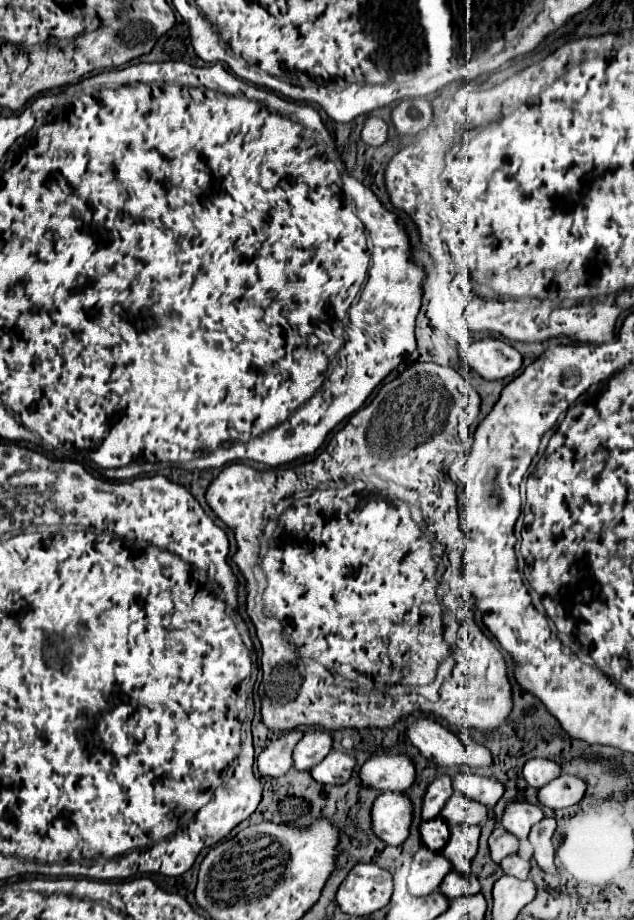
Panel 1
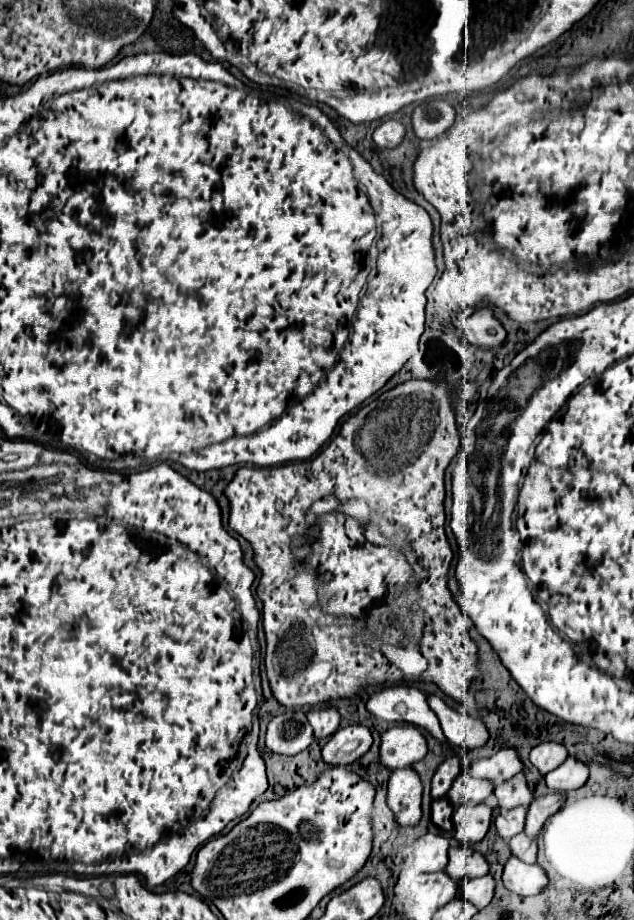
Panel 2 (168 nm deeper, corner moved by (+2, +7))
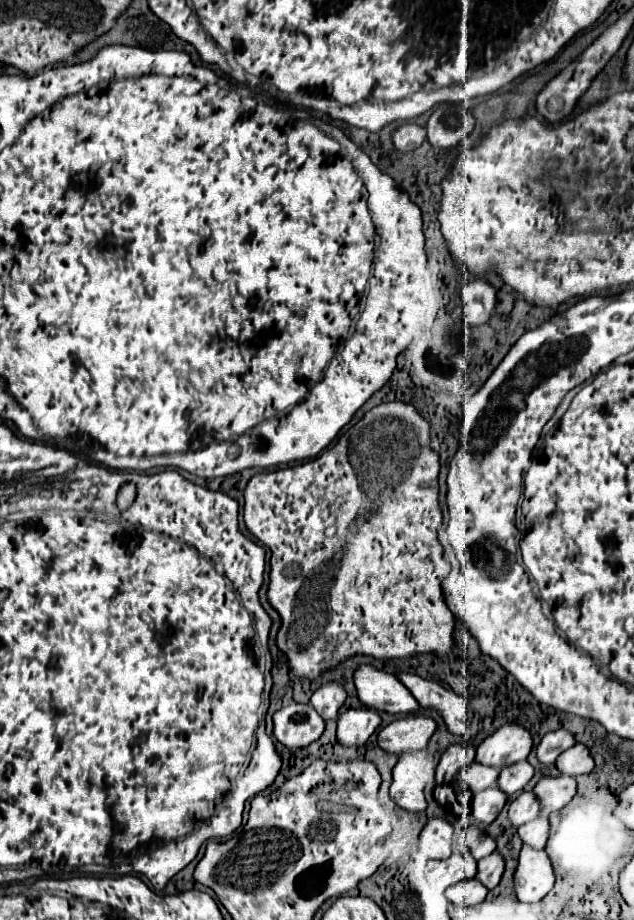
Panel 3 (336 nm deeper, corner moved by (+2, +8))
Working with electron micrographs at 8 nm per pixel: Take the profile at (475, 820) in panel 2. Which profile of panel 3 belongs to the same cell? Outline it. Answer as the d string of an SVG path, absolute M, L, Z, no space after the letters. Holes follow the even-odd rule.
M496 786L474 794L474 798L472 798L472 816L474 816L474 820L482 822L482 824L494 822L494 818L504 808L506 800L508 800L508 794L500 792L500 788L496 788Z

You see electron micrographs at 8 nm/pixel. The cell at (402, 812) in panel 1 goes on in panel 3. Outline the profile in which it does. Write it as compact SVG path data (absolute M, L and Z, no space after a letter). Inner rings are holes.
M404 752L404 756L398 758L394 770L392 770L392 786L390 796L392 800L410 810L410 812L422 812L426 810L426 798L424 798L424 774L420 766L420 756L426 754L420 752Z

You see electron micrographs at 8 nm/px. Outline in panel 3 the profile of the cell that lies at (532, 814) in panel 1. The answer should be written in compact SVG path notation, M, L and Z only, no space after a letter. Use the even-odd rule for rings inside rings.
M522 760L520 764L510 764L508 768L504 768L504 770L500 772L498 786L500 786L508 796L514 796L516 792L520 792L520 790L530 782L532 776L534 776L534 768L530 766L528 760Z

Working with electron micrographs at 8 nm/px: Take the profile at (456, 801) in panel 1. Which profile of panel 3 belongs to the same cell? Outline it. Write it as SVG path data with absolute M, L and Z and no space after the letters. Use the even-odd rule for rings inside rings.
M472 762L466 770L460 772L458 778L460 778L462 784L466 784L476 794L476 792L480 792L484 788L494 786L496 780L498 780L498 774L500 774L500 770L496 770L492 766L484 766L484 764Z

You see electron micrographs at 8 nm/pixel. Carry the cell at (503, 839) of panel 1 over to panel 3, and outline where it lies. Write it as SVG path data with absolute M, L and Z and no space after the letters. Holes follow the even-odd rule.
M520 792L520 796L510 802L508 818L514 826L522 826L538 816L540 816L540 800L536 800L534 792Z

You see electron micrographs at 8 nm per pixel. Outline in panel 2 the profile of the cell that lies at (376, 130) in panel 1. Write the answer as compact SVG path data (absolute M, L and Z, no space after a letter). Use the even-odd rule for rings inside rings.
M388 119L388 121L382 121L374 133L372 133L372 139L378 147L396 147L400 145L402 137L404 137L404 125L394 121L394 119Z

